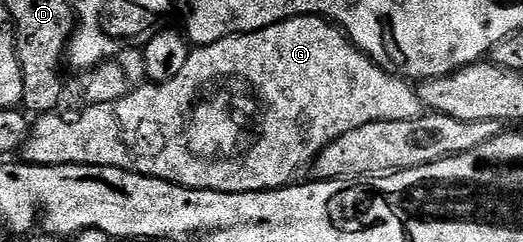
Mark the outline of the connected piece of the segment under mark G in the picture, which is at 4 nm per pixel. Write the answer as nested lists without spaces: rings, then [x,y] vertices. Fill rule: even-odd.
[[[289,16],[286,20],[276,22],[267,28],[255,32],[241,32],[228,38],[220,38],[220,42],[212,42],[195,47],[191,51],[184,70],[163,84],[143,83],[129,91],[126,96],[115,101],[91,103],[77,113],[72,120],[65,120],[59,114],[42,114],[33,121],[26,143],[20,149],[20,156],[27,164],[43,164],[44,166],[60,166],[61,164],[91,164],[92,166],[112,166],[123,168],[136,174],[155,176],[173,184],[196,190],[216,190],[217,192],[271,192],[274,188],[285,188],[295,183],[301,168],[309,169],[314,159],[340,134],[348,134],[348,130],[356,130],[356,126],[368,126],[368,122],[400,121],[404,118],[416,118],[423,115],[424,105],[418,97],[415,85],[403,77],[394,75],[381,68],[350,40],[350,37],[337,24],[322,16]]]

